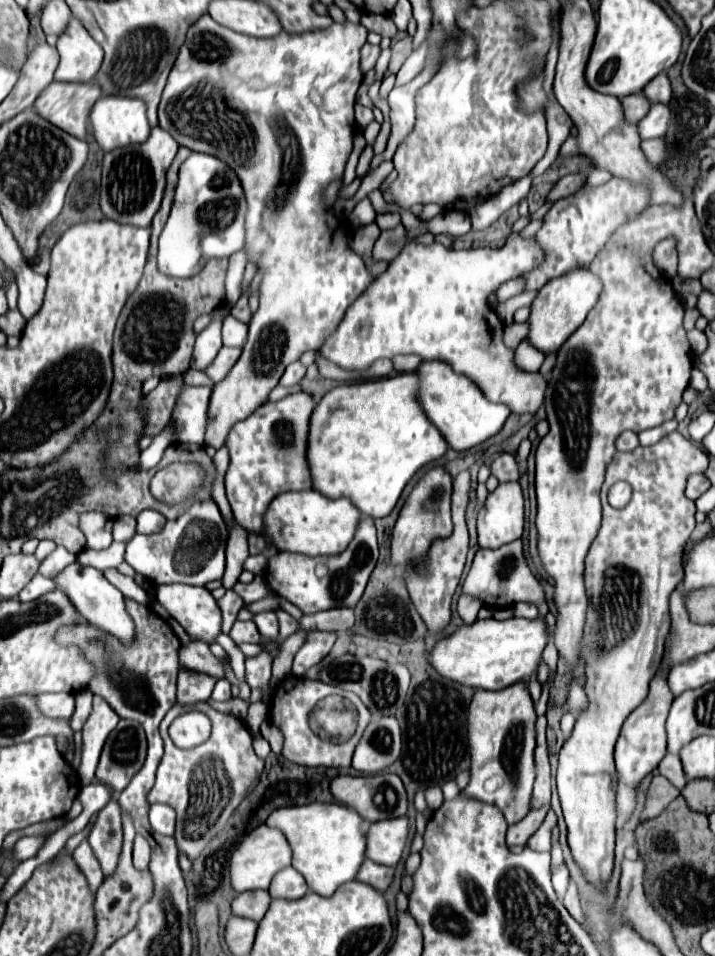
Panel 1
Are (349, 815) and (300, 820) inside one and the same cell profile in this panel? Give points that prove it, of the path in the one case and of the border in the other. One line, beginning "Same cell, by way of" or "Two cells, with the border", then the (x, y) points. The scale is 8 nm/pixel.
Same cell, by way of (301, 821)

